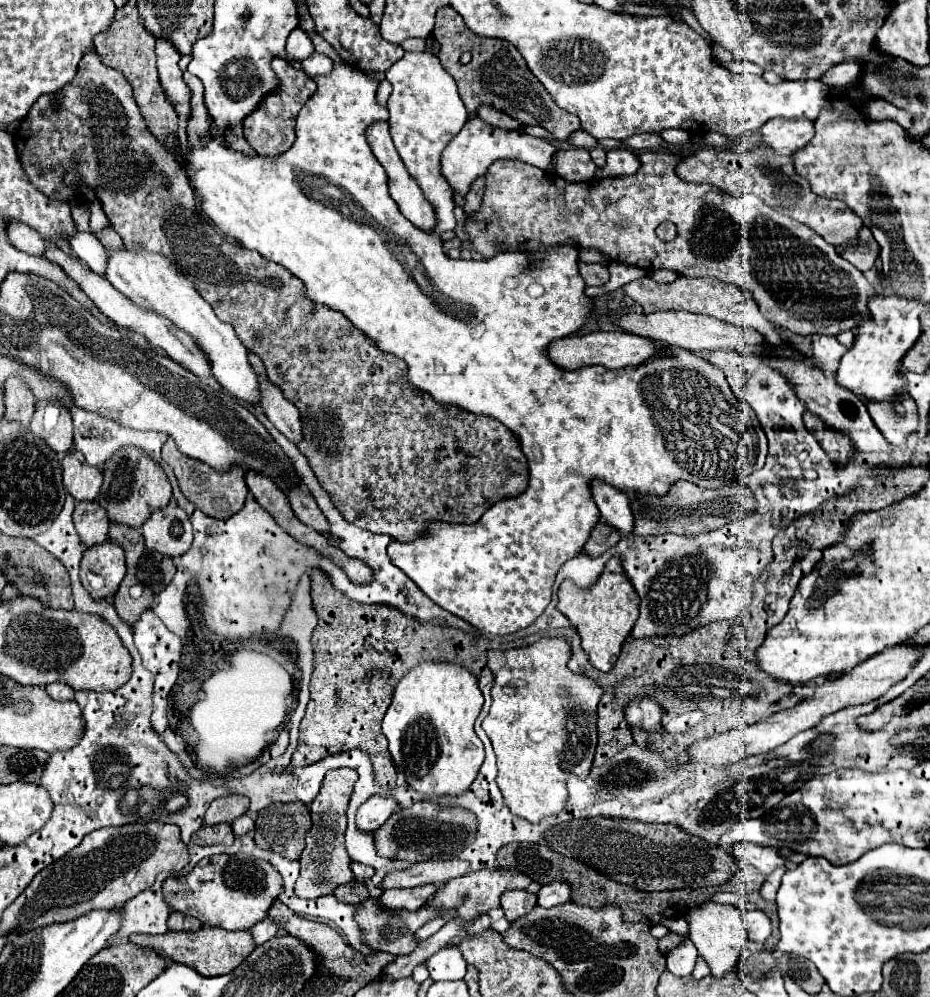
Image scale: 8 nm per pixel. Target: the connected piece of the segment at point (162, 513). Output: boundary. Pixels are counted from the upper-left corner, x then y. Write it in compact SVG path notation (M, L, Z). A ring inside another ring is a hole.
M176 503L156 509L142 525L142 535L146 539L146 547L156 549L168 557L186 553L194 539L188 513Z

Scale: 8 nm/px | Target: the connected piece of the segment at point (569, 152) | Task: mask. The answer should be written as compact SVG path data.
M558 149L554 169L566 181L588 181L594 177L596 165L586 149Z

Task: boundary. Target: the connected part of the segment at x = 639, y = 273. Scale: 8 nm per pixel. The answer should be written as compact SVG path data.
M610 263L608 265L608 271L610 271L610 281L602 287L598 287L600 295L604 293L610 293L618 287L624 287L626 283L634 281L634 279L640 279L646 275L644 269L638 269L638 267L632 267L632 265L624 265L624 263Z

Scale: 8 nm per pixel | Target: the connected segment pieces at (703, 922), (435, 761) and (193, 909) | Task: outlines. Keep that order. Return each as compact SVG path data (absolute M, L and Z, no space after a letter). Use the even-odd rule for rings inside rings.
M706 901L686 913L686 921L690 925L690 937L698 949L698 953L706 959L710 971L714 977L722 977L726 971L730 971L736 961L740 959L742 947L748 941L748 929L746 919L740 907L734 905L722 905L714 901Z
M420 661L396 685L392 703L382 719L382 731L390 743L394 765L406 773L406 781L420 793L458 795L472 785L484 761L484 745L474 733L474 721L480 715L484 697L476 675L468 669L446 661Z
M238 853L238 855L214 855L214 857L206 857L190 873L176 875L170 881L172 881L172 887L168 889L168 893L172 895L172 901L170 899L166 899L166 901L172 903L174 911L180 911L184 915L192 915L192 917L200 919L202 925L222 927L222 929L228 929L228 931L250 929L252 925L256 925L258 921L262 921L268 915L268 909L272 907L272 903L284 891L280 873L266 859L252 859L252 857L246 857L242 853Z

